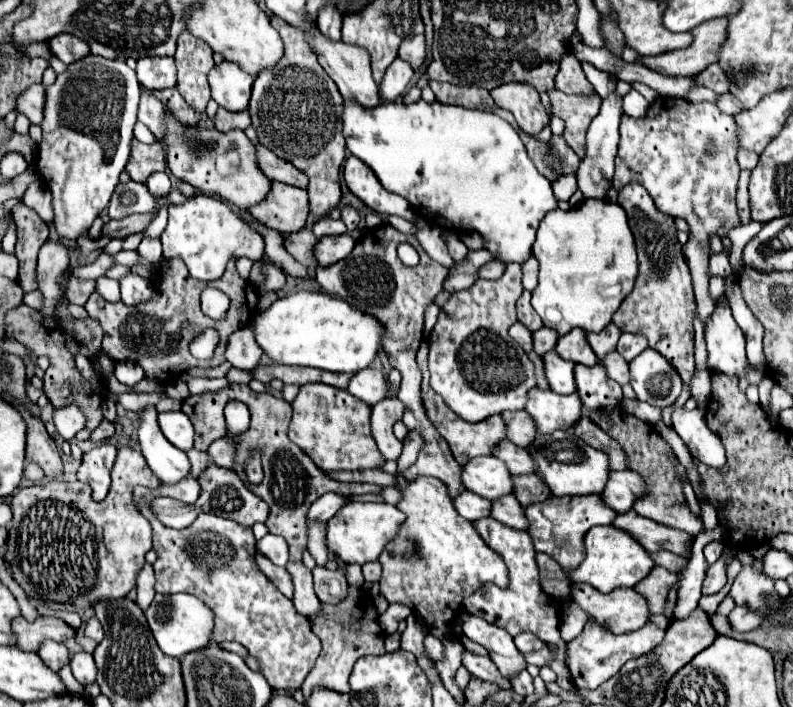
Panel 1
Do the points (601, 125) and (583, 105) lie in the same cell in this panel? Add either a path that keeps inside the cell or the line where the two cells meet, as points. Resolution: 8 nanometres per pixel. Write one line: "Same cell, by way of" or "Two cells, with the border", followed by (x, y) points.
Two cells, with the border (581, 159), (585, 156), (585, 137), (588, 128), (590, 127), (592, 120), (599, 114), (603, 99)

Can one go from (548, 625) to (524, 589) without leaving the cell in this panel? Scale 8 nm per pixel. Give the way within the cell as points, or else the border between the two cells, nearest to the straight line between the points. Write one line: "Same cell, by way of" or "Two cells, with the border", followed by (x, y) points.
Same cell, by way of (535, 607)

